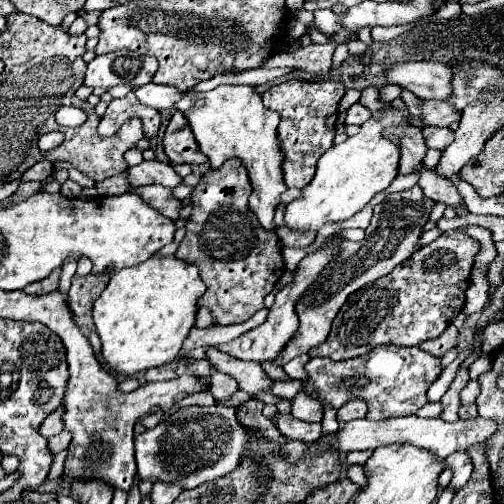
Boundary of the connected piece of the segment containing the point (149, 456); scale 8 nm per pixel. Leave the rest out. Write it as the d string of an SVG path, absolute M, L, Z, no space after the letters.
M216 404L188 406L172 414L168 422L134 438L138 474L142 480L176 480L178 484L184 484L184 490L196 488L232 472L236 464L240 464L240 456L244 456L244 448L248 448L250 442L252 434L240 428L234 408Z

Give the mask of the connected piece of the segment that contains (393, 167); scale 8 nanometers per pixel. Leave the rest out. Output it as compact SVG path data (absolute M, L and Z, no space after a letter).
M388 106L382 118L366 120L358 134L350 136L344 144L326 150L316 168L314 180L302 190L304 196L284 208L286 226L292 230L320 230L328 222L340 222L360 212L378 192L386 190L398 176L398 144L384 136L386 128L410 126L410 116L394 106Z

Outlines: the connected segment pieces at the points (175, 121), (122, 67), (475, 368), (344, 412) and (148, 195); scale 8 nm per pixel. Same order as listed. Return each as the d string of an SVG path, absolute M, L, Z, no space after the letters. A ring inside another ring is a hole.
M174 112L164 134L164 152L172 164L204 164L208 158L200 152L188 120Z
M114 50L88 62L84 86L112 88L118 84L128 84L132 88L140 88L152 82L156 70L158 62L152 56L142 56L130 50Z
M483 353L469 367L470 379L475 380L480 375L487 372L491 368L492 362L493 362L493 354Z
M356 398L352 402L346 402L340 410L338 410L338 420L340 422L348 422L348 420L356 420L356 418L364 418L366 416L366 402L362 398Z
M152 184L148 188L130 188L130 190L138 192L152 208L156 208L160 214L168 216L170 220L176 222L180 218L182 202L172 196L172 190L168 190L164 186L158 186L158 184Z

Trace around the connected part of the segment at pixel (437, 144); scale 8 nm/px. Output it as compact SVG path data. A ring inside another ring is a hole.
M436 126L422 128L422 136L426 140L426 146L436 150L444 150L454 140L454 132L450 128L436 128Z

